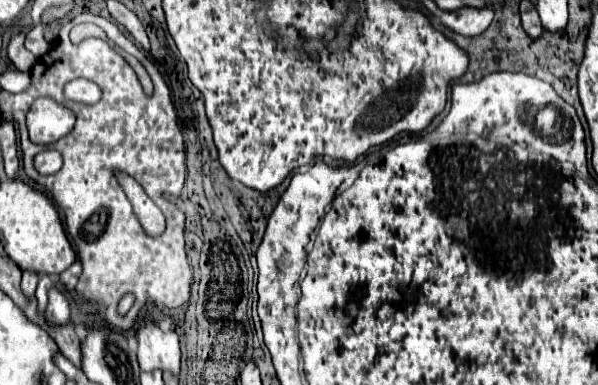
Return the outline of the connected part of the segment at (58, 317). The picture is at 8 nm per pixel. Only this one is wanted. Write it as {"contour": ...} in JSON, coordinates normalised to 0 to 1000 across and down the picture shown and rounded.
{"contour":[[[87,748],[80,758],[80,795],[77,795],[77,831],[84,842],[110,842],[117,826],[117,795],[110,769],[97,753]]]}

